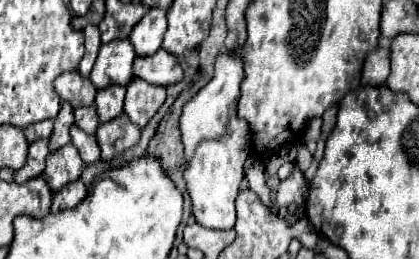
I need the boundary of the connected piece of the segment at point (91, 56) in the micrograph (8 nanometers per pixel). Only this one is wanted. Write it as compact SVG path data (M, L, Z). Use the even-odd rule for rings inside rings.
M88 25L84 29L84 45L86 45L86 53L84 53L84 59L78 67L78 73L82 77L88 77L94 63L96 63L96 57L98 57L98 49L100 49L100 31L96 25Z

